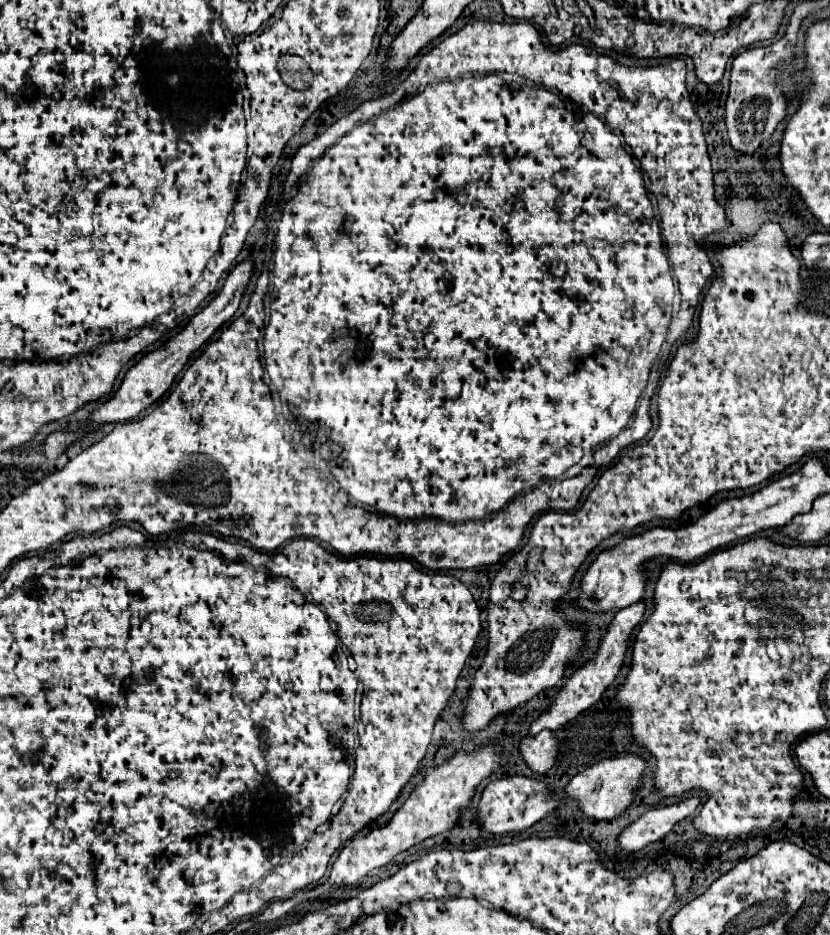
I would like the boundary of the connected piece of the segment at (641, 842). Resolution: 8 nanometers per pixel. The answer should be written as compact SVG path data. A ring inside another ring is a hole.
M690 796L680 802L674 802L670 806L654 808L648 810L644 816L640 816L634 824L630 824L622 834L620 834L620 846L628 852L638 852L646 844L660 840L666 836L674 824L678 824L684 818L690 818L696 808L700 806L700 796Z

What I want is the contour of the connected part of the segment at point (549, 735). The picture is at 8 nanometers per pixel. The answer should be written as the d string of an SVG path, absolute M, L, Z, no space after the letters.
M542 730L542 734L536 736L528 734L520 744L520 752L524 762L536 774L544 774L556 762L556 756L560 752L560 740L552 730Z

